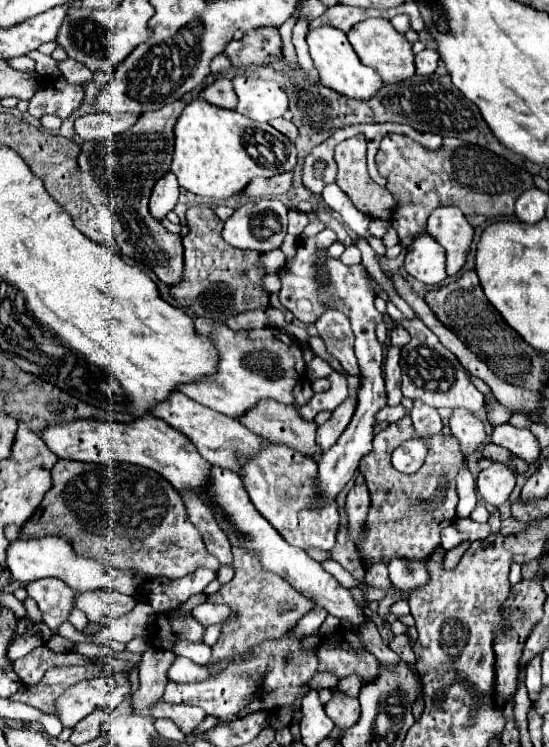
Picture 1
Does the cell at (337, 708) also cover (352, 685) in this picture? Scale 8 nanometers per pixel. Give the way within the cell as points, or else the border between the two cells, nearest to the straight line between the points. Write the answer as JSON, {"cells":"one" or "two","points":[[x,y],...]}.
{"cells":"two","points":[[332,691],[337,691],[341,694],[350,697],[358,697]]}

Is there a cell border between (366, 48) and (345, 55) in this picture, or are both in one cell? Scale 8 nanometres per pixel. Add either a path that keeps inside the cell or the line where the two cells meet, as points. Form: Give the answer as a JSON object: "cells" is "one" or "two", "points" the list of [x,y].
{"cells":"two","points":[[346,33],[359,60],[365,66],[370,66],[375,72],[378,72],[384,84]]}

